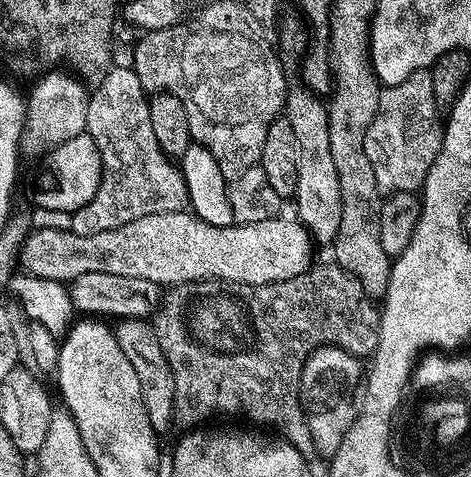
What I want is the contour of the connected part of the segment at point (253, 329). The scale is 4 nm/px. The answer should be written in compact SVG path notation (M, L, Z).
M329 263L319 267L311 267L304 275L296 275L292 279L284 279L267 285L231 285L228 281L217 279L203 279L200 281L187 281L179 283L169 290L166 302L161 302L160 308L153 314L152 328L154 340L157 341L163 359L166 361L171 372L174 373L174 413L177 416L194 416L198 423L202 423L205 417L213 413L219 413L222 417L243 417L251 421L251 426L261 427L266 431L273 431L281 440L288 442L301 457L310 459L315 456L314 440L308 431L306 416L302 410L300 399L300 379L302 368L309 359L313 349L320 349L323 345L335 345L338 349L347 349L355 357L362 359L373 354L378 347L378 324L380 313L377 308L370 309L366 313L367 298L364 296L360 283L352 276L343 271L337 263Z

